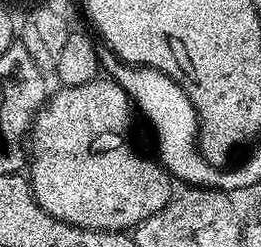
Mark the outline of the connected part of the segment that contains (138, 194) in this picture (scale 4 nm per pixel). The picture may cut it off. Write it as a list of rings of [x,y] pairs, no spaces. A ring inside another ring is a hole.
[[[100,76],[89,84],[56,89],[44,102],[31,124],[29,135],[29,181],[31,195],[57,220],[86,230],[130,231],[149,216],[161,212],[173,197],[173,179],[163,163],[142,154],[131,139],[133,103],[112,78]]]

